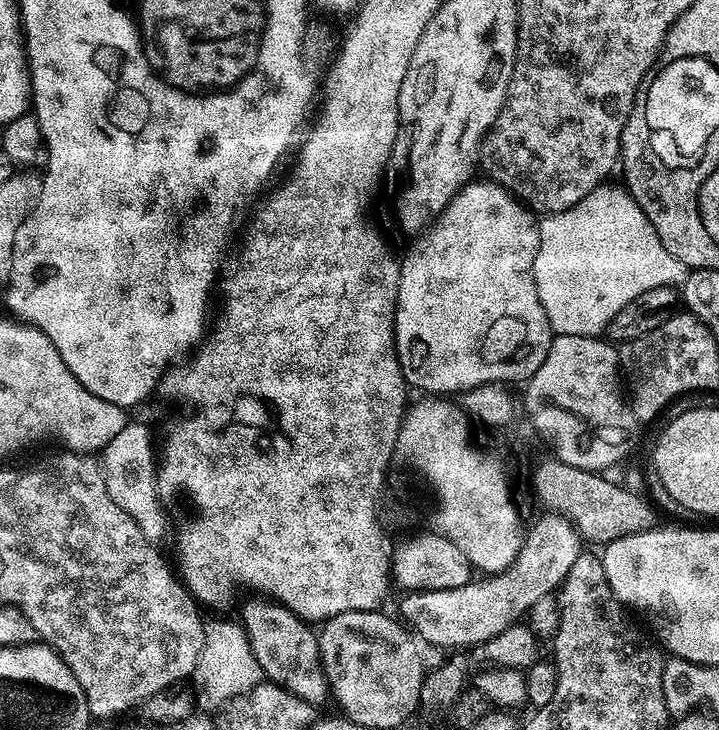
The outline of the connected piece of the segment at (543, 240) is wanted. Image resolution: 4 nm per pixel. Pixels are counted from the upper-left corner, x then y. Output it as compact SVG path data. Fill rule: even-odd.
M620 186L607 187L595 188L570 210L553 212L539 221L540 241L532 267L532 281L555 335L600 336L607 333L608 323L626 302L638 298L638 294L646 294L646 290L654 290L654 286L683 285L689 274L689 268L662 246L654 226L650 226L632 195Z

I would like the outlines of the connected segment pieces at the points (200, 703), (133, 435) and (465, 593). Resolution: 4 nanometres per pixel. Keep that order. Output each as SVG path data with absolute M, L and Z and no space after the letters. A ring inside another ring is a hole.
M208 620L204 626L204 645L202 654L198 654L196 669L190 677L194 689L197 709L219 709L233 700L235 696L249 692L265 679L264 671L258 666L258 658L254 658L254 650L250 650L250 638L246 634L243 623L232 620Z
M128 422L99 453L98 465L104 475L110 498L114 498L114 502L122 506L122 510L126 510L126 514L130 514L134 522L138 522L142 534L146 534L148 540L160 542L164 536L164 512L160 509L159 498L156 497L158 470L154 465L154 448L152 452L148 433L149 426Z
M551 510L543 513L525 531L518 558L504 572L489 575L450 590L409 592L400 604L403 623L417 637L436 648L465 648L485 644L529 615L538 598L553 595L564 583L570 566L582 550L580 531L565 516Z

